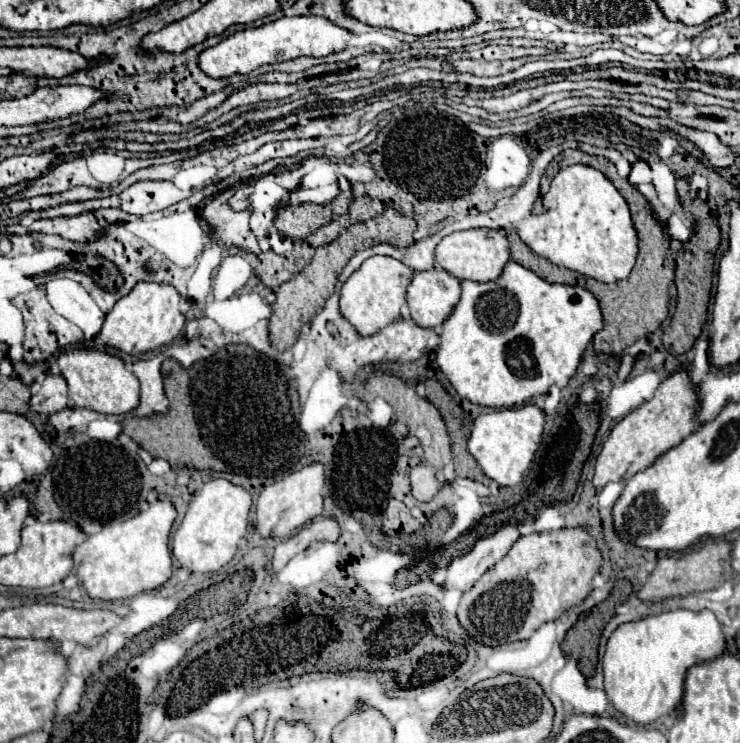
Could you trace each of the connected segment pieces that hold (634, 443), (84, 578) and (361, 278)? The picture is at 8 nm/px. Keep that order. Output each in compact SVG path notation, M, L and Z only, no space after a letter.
M684 370L668 376L654 392L650 402L644 402L632 410L624 420L620 420L598 454L594 468L594 486L600 490L608 482L626 482L634 474L652 466L664 452L678 446L686 436L694 432L694 414L696 414L696 390Z
M156 502L118 526L104 526L98 534L88 536L86 542L76 546L72 554L74 574L86 594L92 600L126 600L162 586L172 574L168 536L174 518L176 510L170 502Z
M388 256L368 258L342 286L340 290L340 314L356 328L360 336L372 336L400 318L400 308L406 302L406 288L410 284L412 270L400 260Z

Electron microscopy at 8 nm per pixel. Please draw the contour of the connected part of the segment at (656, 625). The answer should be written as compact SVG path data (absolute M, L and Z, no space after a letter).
M674 610L622 624L610 636L602 658L604 692L618 714L648 726L680 704L686 670L694 664L718 658L724 648L722 626L710 610Z

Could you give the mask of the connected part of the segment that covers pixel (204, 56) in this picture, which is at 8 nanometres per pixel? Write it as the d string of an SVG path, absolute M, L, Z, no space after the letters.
M294 16L268 22L260 28L246 28L222 40L218 46L200 54L200 68L210 78L230 78L234 74L250 74L264 64L294 60L300 56L328 56L348 46L352 32L320 16Z

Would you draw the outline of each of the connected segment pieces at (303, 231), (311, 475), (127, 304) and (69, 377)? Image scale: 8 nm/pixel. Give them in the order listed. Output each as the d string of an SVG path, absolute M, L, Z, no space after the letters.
M342 192L330 206L316 206L316 204L300 204L300 206L286 206L278 210L276 216L276 230L282 238L290 240L306 240L314 230L328 224L332 218L342 216L348 212L348 198Z
M310 464L298 472L284 476L280 482L272 484L270 488L264 488L258 496L256 514L254 514L254 526L258 534L262 538L268 538L268 536L288 538L300 526L318 518L322 514L322 486L324 486L324 466Z
M140 282L132 292L120 298L114 308L106 314L102 330L98 338L102 344L122 350L130 356L138 356L144 352L158 350L168 346L176 336L180 336L184 328L184 314L180 312L180 294L168 284Z
M66 350L58 356L58 366L68 382L68 394L74 408L88 408L100 414L128 414L140 404L140 382L126 370L124 362L118 356L112 356L102 350Z

